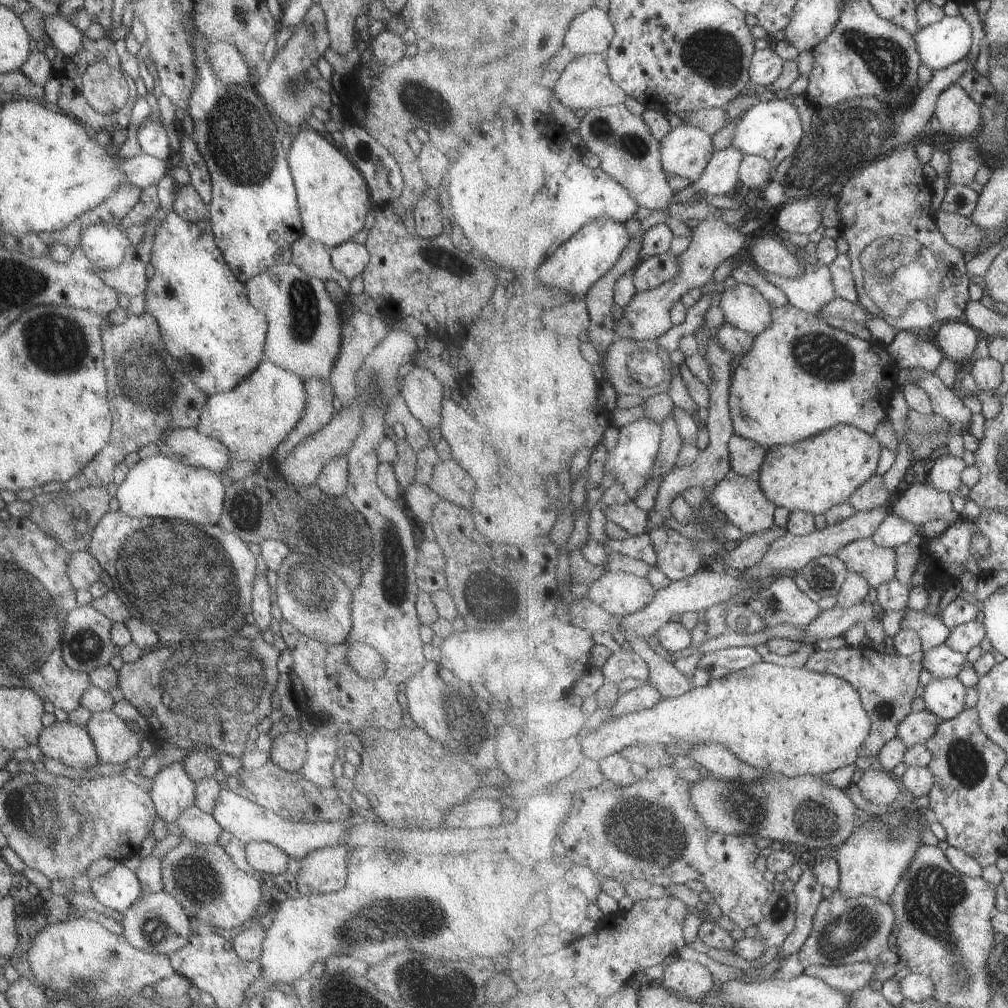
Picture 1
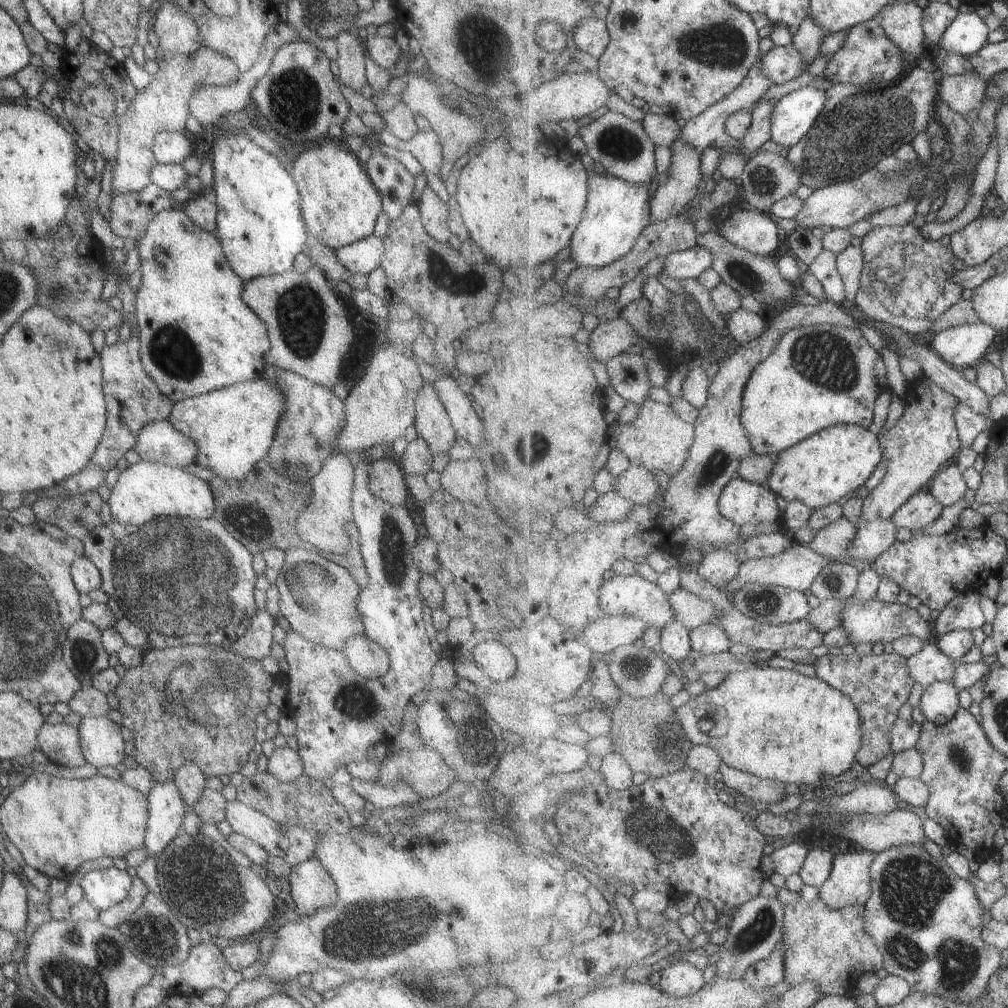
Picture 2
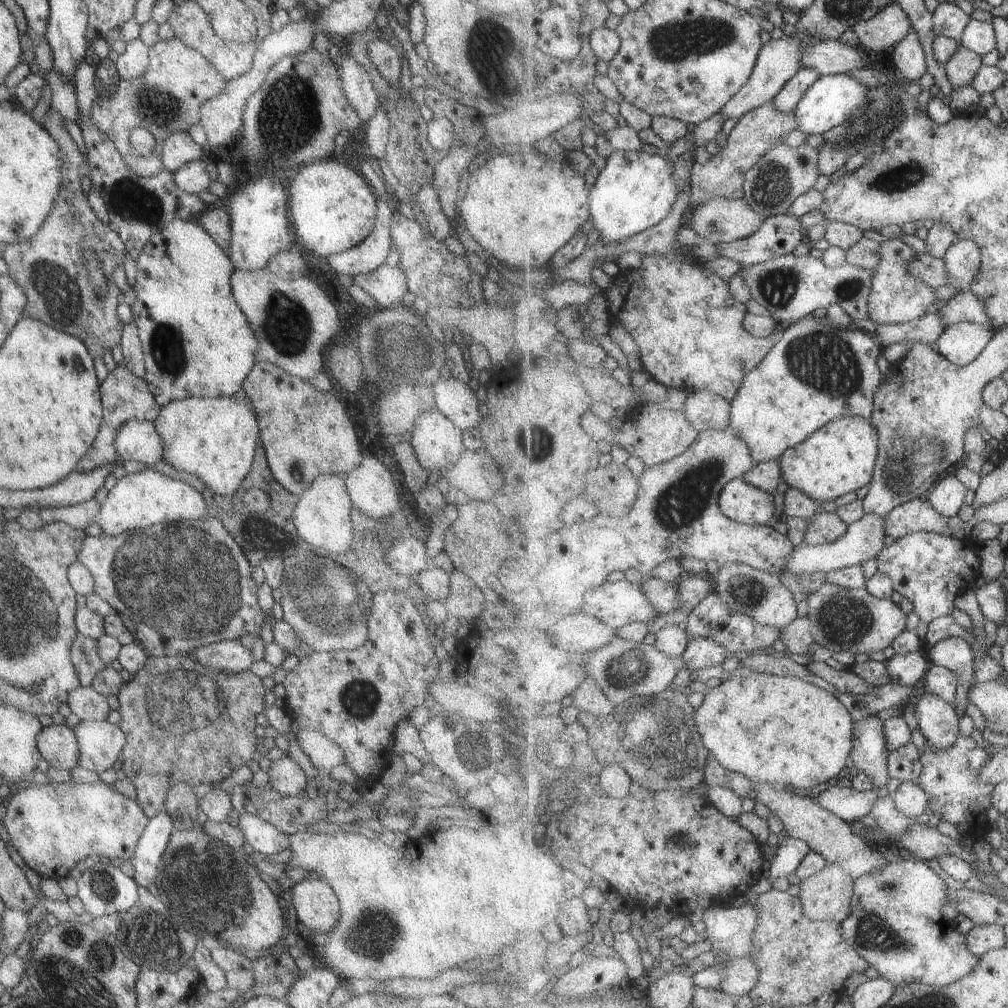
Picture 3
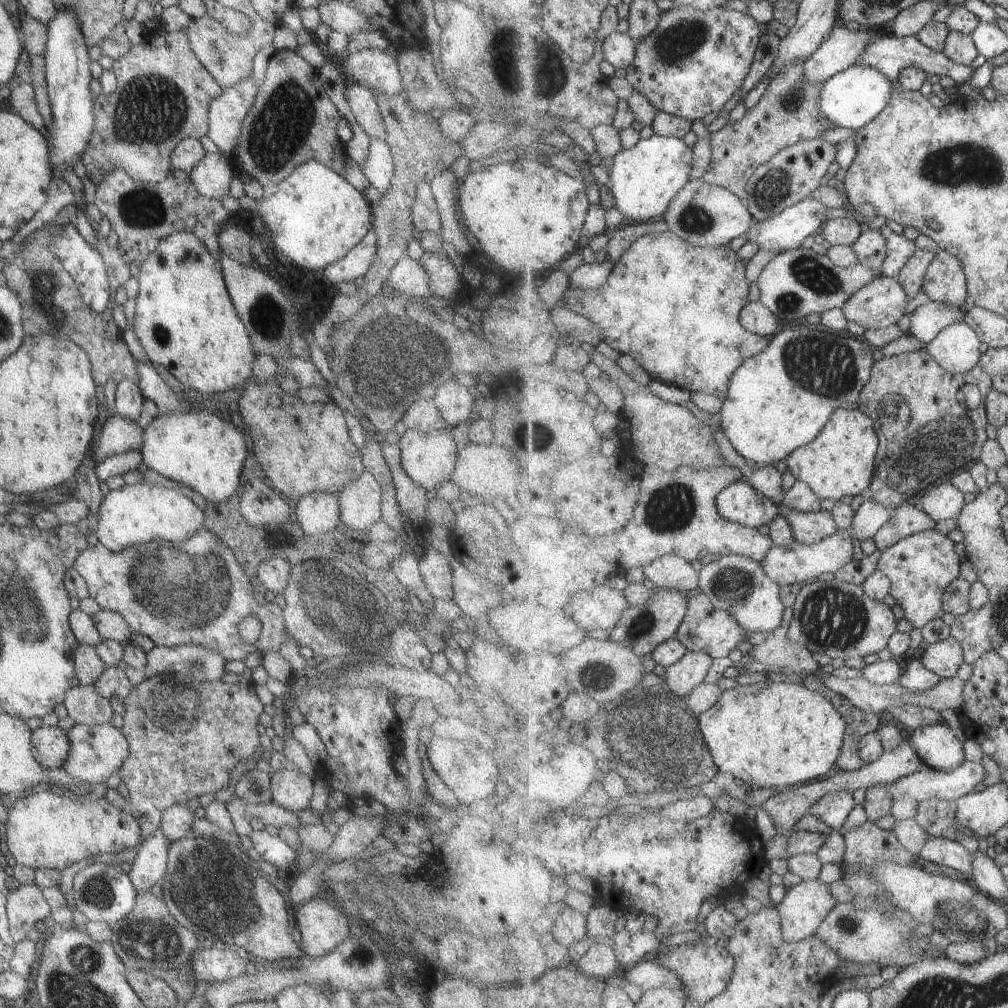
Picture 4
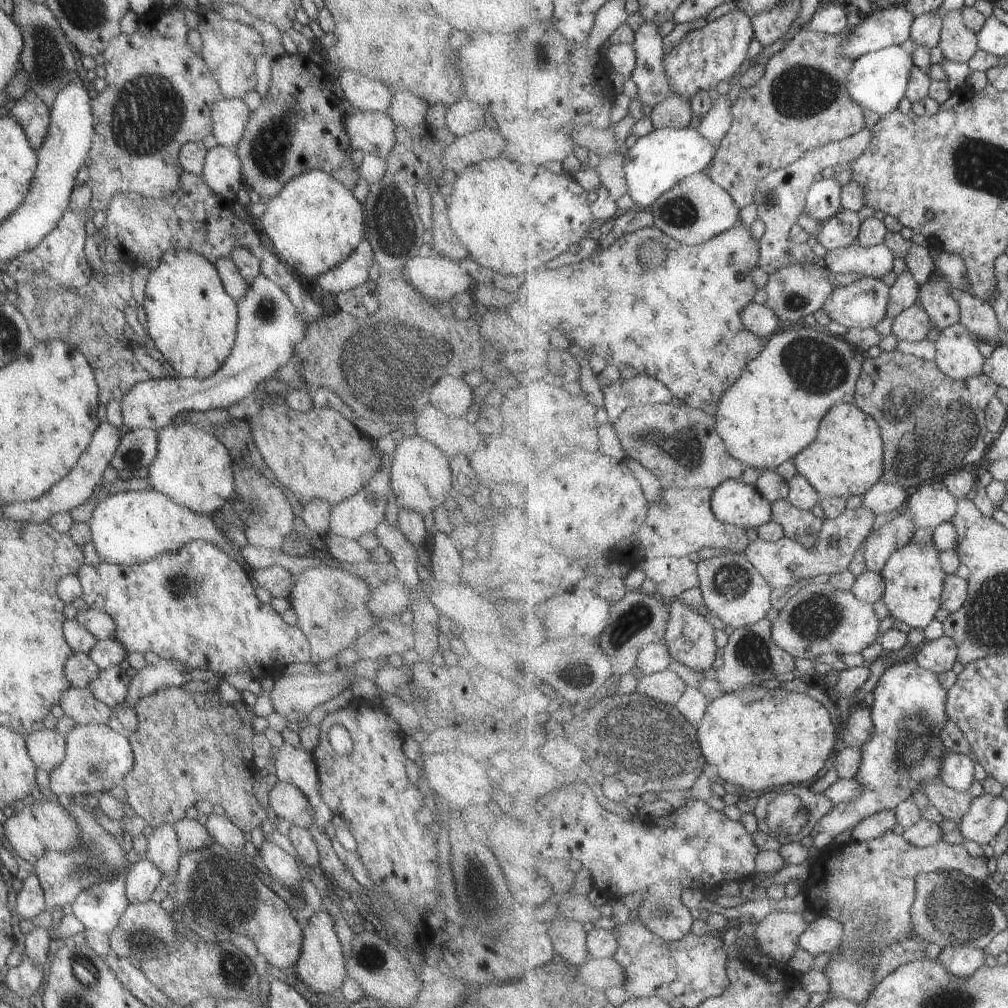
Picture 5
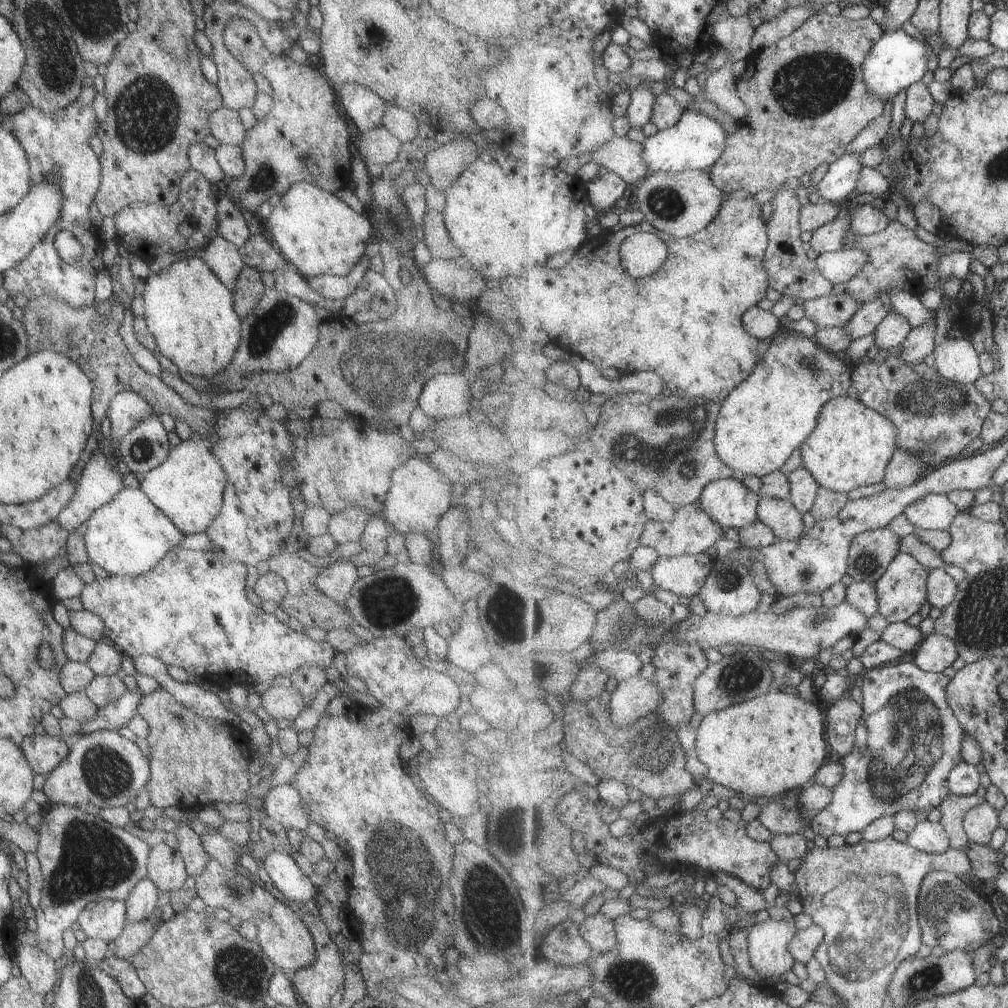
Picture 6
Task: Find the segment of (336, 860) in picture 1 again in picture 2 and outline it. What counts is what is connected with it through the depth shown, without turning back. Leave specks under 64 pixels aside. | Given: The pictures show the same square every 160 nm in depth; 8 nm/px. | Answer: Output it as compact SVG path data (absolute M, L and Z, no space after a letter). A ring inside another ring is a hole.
M315 856L291 866L287 876L297 915L311 914L321 906L331 906L336 899L332 875Z

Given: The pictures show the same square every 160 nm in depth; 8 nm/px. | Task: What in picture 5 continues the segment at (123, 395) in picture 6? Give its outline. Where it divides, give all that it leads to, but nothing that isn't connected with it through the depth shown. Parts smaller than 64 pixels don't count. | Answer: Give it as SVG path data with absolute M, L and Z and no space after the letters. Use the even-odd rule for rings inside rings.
M257 274L249 285L249 292L245 292L245 298L236 302L237 306L237 326L234 344L228 358L223 365L211 376L199 379L176 377L150 378L139 382L127 390L127 394L121 398L121 423L131 429L142 427L147 429L157 429L161 426L172 423L173 418L184 411L205 411L208 409L225 408L235 402L239 402L245 394L252 392L257 385L269 379L278 366L285 364L292 359L293 344L303 338L303 322L297 320L299 316L295 314L296 308L289 304L287 296L263 276Z

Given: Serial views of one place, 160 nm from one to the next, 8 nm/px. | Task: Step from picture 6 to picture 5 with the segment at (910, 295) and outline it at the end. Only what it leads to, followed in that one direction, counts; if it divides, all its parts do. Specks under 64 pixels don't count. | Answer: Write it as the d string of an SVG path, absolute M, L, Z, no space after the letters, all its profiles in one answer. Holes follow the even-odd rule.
M858 242L849 247L827 251L824 267L836 274L855 273L868 278L883 278L893 270L893 252L885 245L863 247Z

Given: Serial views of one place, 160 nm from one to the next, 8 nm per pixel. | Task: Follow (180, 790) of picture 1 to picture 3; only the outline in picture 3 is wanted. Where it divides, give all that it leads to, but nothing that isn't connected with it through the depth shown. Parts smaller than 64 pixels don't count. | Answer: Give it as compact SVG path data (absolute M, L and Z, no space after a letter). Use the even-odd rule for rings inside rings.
M164 806L153 816L147 817L144 832L141 832L130 859L133 867L131 879L136 886L146 888L155 880L157 864L172 832L173 824Z

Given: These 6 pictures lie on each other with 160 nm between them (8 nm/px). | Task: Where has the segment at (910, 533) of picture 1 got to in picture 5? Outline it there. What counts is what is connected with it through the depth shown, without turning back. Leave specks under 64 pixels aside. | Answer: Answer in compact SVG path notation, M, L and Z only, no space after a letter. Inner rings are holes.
M881 478L879 482L864 496L863 506L877 515L885 514L897 510L899 507L905 508L908 501L909 492L895 484L895 482L887 482L885 478Z

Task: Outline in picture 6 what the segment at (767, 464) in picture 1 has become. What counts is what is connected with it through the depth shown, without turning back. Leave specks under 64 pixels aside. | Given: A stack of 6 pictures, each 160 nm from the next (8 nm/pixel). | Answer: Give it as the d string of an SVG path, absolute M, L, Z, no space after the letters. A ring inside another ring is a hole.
M848 396L834 398L820 410L816 429L800 446L803 466L815 475L819 484L842 493L883 481L897 449L898 426L859 398Z

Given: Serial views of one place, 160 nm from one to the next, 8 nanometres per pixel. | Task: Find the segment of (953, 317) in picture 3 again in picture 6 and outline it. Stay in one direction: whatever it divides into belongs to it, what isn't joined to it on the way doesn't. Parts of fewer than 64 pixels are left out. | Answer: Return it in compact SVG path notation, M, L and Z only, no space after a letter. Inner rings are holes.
M893 312L877 327L875 345L880 350L893 350L900 347L913 330L912 324L905 315Z

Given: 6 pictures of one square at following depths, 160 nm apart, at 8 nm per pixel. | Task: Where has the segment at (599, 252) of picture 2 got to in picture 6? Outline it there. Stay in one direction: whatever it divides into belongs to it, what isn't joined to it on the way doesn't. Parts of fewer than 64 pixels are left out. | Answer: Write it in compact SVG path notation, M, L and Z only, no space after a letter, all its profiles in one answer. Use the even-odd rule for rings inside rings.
M684 109L681 120L671 128L663 129L657 134L645 138L642 156L648 168L648 174L639 176L639 180L653 173L678 173L685 169L699 169L706 172L720 160L727 148L729 134L721 122L711 118L705 112Z

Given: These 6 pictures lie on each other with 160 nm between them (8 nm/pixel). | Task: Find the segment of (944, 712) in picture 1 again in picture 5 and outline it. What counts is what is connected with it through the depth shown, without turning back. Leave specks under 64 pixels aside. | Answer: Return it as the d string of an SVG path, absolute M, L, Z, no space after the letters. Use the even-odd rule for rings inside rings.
M945 748L939 776L950 788L967 791L975 780L975 762L965 754Z

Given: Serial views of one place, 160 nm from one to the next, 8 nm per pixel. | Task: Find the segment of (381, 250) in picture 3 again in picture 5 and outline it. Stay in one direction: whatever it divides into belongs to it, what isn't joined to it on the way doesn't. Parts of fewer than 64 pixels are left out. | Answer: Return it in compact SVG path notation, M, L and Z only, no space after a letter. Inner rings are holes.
M364 239L355 246L348 258L321 274L317 278L317 284L331 295L346 292L368 280L368 271L372 265L372 249L369 242Z

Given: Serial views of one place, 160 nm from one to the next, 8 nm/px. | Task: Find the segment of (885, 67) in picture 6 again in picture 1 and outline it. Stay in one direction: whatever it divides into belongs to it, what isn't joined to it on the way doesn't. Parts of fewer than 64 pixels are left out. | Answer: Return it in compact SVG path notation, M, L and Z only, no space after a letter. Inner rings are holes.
M775 99L760 102L749 109L735 124L735 132L730 145L743 150L743 154L757 155L769 160L775 171L789 156L795 154L800 148L801 140L805 134L803 120L797 112L797 106L789 100Z

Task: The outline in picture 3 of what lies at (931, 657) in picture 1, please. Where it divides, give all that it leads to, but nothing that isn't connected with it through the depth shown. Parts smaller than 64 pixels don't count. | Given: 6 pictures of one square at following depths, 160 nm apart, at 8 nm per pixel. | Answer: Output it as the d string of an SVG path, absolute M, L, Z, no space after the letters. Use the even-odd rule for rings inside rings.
M924 652L911 653L907 655L893 655L888 661L891 679L902 686L917 686L924 682L927 672L933 664L927 659Z

